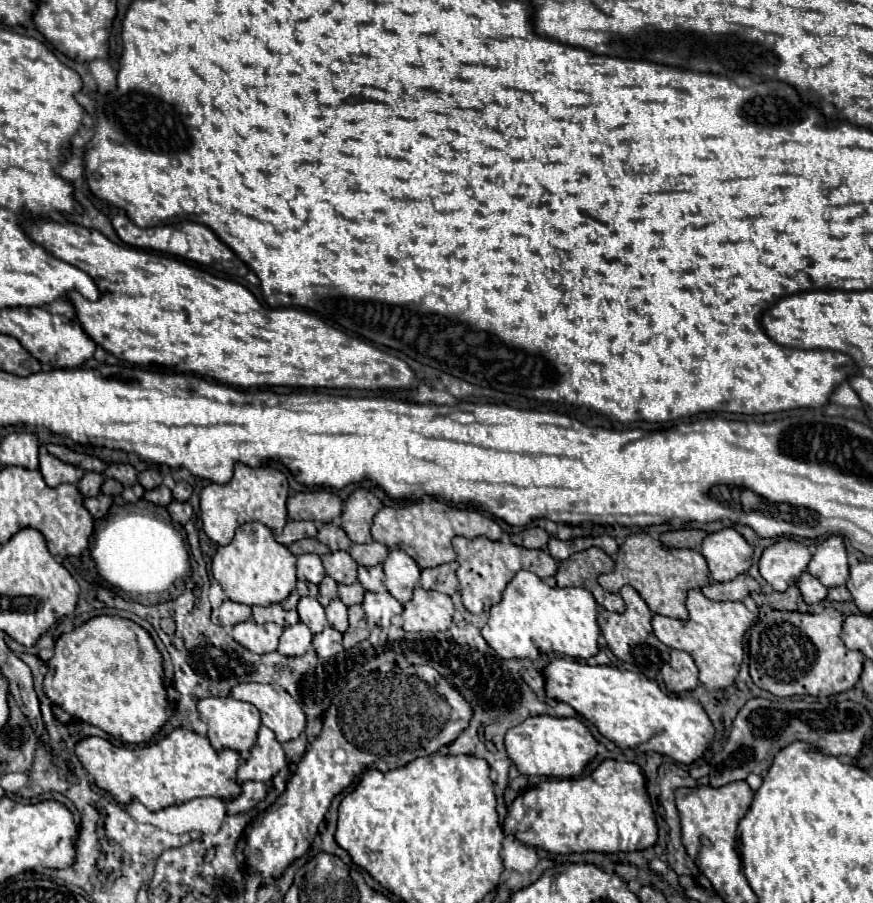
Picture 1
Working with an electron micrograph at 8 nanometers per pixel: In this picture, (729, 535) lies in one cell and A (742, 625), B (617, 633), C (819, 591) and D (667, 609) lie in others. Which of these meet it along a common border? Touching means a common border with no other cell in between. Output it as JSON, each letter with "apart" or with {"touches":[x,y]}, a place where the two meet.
{"A":"apart","B":"apart","C":"apart","D":{"touches":[707,565]}}

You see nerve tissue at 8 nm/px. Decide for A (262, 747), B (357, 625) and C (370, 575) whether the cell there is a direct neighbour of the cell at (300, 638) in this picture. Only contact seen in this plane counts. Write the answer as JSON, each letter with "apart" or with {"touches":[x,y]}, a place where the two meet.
{"A":"apart","B":"apart","C":"apart"}

